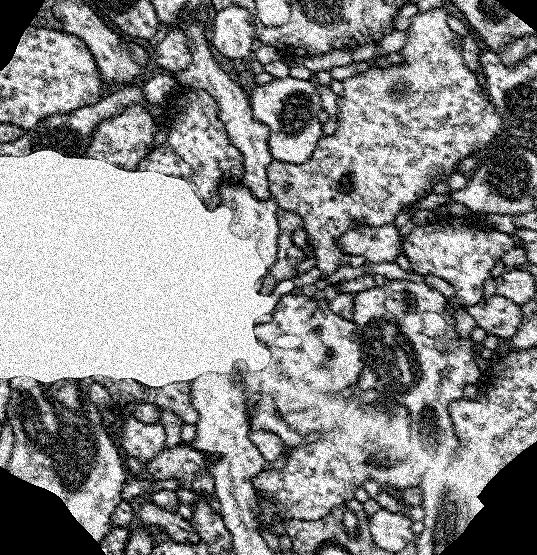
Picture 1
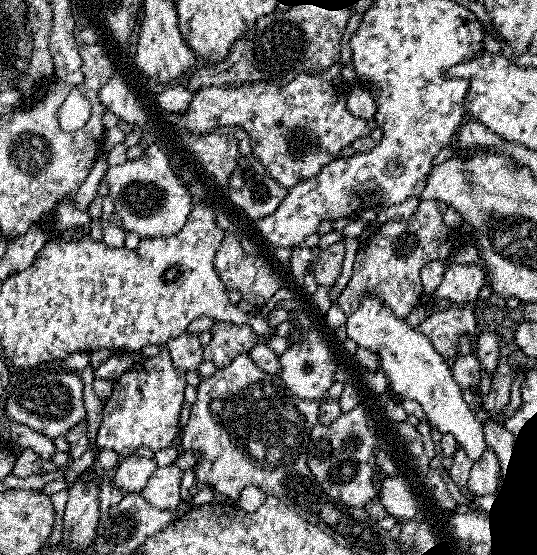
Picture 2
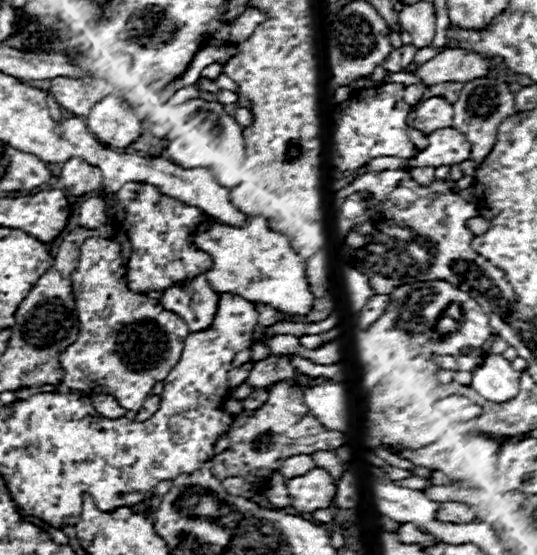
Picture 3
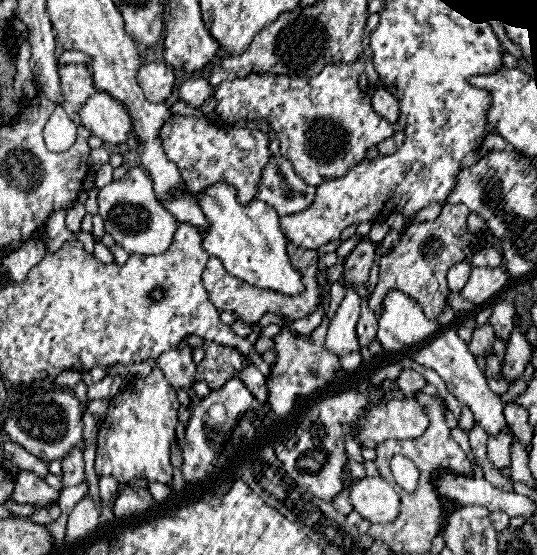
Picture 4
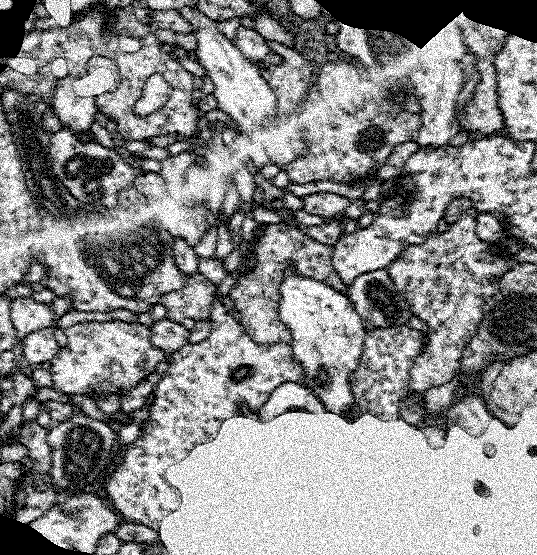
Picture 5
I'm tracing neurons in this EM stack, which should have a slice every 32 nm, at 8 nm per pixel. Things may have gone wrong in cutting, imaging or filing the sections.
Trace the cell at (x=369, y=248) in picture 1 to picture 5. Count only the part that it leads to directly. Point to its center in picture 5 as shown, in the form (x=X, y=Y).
(x=168, y=336)

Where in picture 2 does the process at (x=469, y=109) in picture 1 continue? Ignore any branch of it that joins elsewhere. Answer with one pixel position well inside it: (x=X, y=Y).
(x=78, y=296)

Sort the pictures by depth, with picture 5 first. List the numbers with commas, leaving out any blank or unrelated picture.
5, 2, 4, 3, 1

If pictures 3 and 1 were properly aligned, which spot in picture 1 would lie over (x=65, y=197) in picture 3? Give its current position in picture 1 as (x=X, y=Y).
(x=149, y=61)

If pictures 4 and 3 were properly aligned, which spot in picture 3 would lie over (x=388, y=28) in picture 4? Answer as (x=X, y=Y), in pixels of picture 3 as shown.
(x=32, y=412)

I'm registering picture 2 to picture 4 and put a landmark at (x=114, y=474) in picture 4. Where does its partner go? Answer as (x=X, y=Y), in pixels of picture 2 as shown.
(x=117, y=446)

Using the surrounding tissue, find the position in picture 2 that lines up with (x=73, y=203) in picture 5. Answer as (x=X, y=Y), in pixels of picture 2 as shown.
(x=302, y=468)

